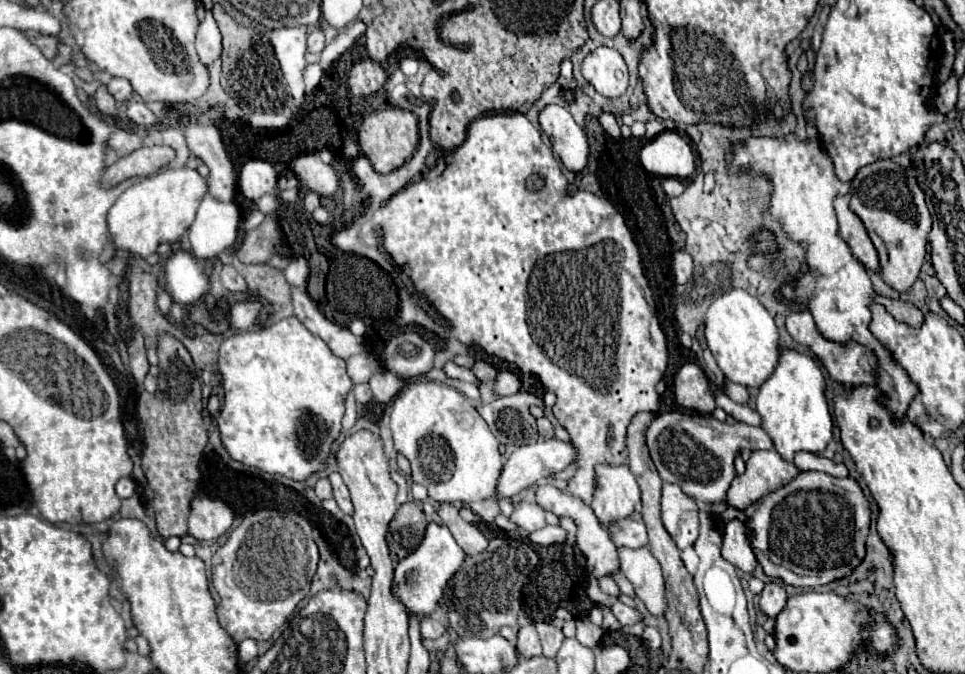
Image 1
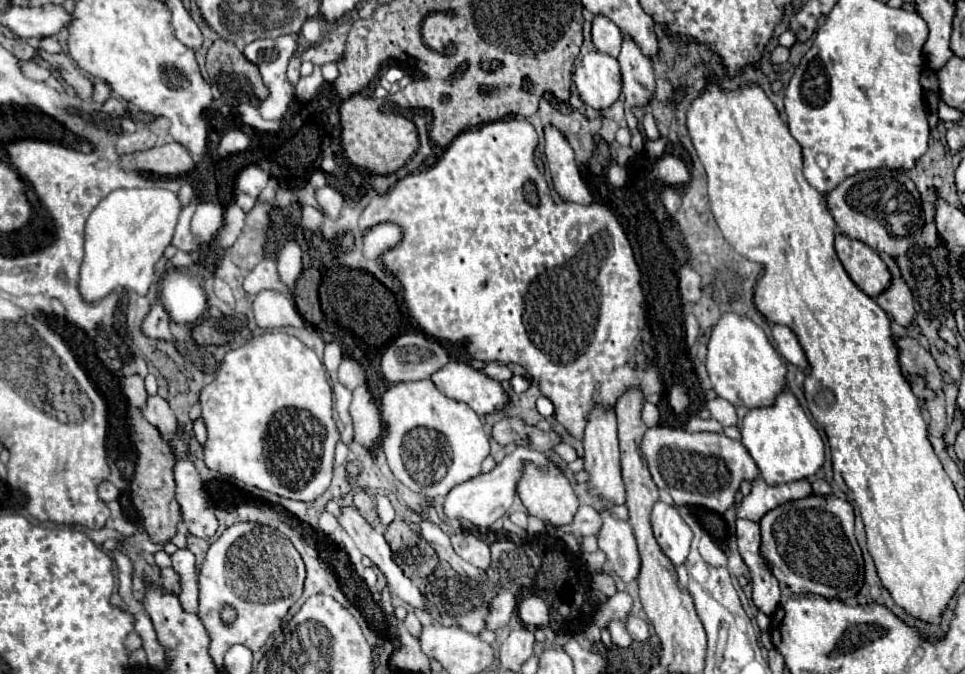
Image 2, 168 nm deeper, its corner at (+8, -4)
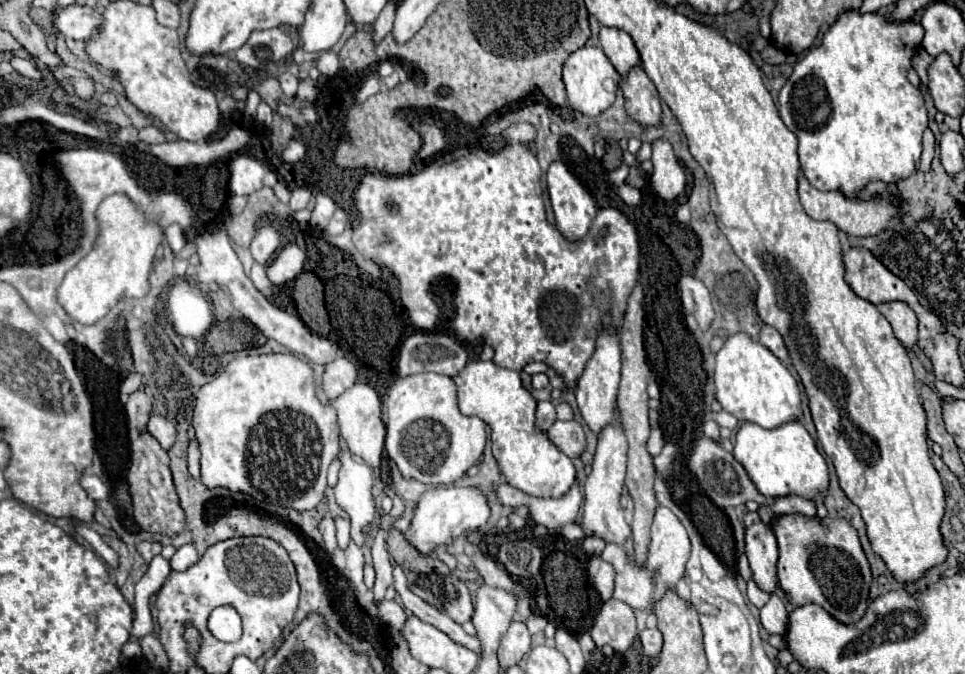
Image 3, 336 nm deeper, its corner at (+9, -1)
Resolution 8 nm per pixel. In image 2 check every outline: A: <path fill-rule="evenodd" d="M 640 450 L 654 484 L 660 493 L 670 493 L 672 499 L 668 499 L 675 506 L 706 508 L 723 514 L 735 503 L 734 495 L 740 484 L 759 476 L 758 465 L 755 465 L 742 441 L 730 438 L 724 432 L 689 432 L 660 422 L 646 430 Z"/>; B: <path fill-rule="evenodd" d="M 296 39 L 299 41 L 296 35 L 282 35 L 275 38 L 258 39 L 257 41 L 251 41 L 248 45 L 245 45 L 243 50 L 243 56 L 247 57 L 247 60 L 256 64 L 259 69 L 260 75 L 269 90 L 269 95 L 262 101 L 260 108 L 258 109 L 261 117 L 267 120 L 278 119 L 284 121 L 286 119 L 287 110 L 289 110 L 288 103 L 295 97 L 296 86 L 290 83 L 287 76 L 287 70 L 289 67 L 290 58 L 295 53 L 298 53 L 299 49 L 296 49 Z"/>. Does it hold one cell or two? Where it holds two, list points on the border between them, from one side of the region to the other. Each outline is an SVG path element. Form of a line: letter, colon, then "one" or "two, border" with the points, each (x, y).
A: one
B: one

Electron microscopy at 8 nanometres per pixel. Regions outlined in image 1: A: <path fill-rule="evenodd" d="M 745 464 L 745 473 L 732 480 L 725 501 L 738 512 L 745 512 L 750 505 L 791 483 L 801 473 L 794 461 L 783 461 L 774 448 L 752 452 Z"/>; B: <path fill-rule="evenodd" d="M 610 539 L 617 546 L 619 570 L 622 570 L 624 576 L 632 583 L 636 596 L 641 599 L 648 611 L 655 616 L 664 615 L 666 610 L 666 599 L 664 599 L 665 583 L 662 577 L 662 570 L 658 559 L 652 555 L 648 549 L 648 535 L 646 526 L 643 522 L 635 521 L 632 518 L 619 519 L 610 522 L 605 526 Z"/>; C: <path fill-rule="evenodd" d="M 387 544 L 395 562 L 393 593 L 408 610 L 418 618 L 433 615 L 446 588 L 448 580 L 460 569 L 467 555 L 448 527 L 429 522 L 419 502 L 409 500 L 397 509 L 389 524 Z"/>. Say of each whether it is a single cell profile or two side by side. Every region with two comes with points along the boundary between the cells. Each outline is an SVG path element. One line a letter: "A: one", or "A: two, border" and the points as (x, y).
A: one
B: two, border (617, 547), (621, 545), (632, 548), (646, 547)
C: two, border (429, 522), (426, 525), (423, 539), (419, 545), (395, 563)

